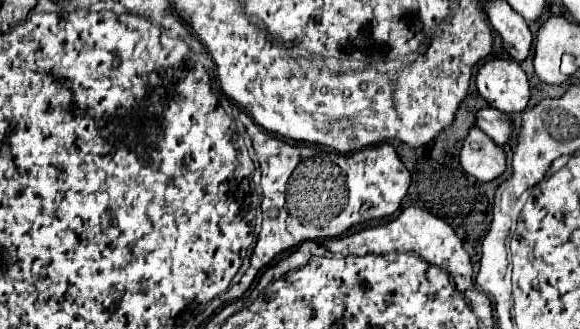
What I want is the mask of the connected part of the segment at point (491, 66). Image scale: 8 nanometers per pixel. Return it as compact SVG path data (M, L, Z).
M491 59L479 67L477 89L491 107L505 113L523 113L531 97L521 65L505 59Z

